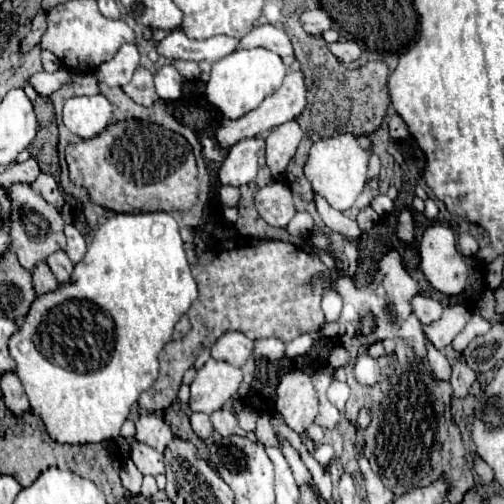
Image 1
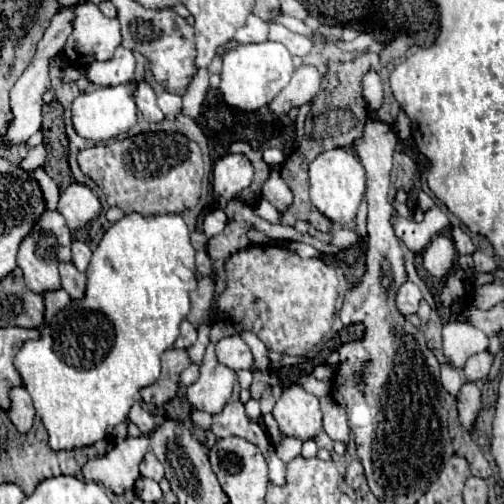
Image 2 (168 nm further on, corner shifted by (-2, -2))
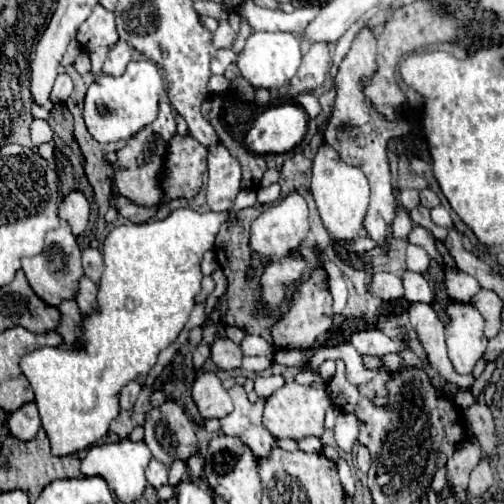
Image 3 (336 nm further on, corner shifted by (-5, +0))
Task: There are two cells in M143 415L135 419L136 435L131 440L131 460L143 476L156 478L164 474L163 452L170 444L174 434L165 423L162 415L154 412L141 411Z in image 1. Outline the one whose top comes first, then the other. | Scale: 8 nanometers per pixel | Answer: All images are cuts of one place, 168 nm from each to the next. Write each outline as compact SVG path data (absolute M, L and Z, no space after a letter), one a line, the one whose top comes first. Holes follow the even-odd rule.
M141 411L143 415L139 417L139 420L135 419L136 435L134 440L138 443L143 443L153 447L159 453L164 452L167 444L170 444L174 434L171 433L170 426L165 423L162 415L154 412Z
M131 440L131 460L143 476L151 475L156 478L159 474L164 474L164 455L138 441Z

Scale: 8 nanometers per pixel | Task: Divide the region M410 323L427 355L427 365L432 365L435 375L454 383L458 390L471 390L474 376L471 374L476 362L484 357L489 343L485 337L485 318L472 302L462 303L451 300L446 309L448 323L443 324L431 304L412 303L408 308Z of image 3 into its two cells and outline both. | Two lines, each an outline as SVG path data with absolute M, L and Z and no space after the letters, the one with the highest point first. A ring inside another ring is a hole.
M451 300L446 309L445 346L454 370L471 374L476 362L484 357L489 343L485 337L485 318L472 302Z
M412 303L408 308L410 323L417 334L427 355L427 365L432 365L435 375L454 383L458 390L471 390L474 384L472 374L460 374L454 370L452 362L447 357L445 346L445 324L435 313L431 304Z

